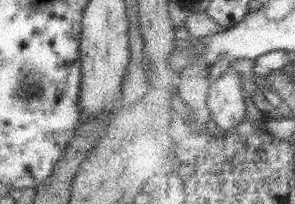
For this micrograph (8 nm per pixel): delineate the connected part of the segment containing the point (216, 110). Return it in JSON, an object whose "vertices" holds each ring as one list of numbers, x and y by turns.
{"vertices":[[228,68,211,85,209,109,211,118,222,132,234,131,246,116,246,100,242,90,242,77,236,70]]}

